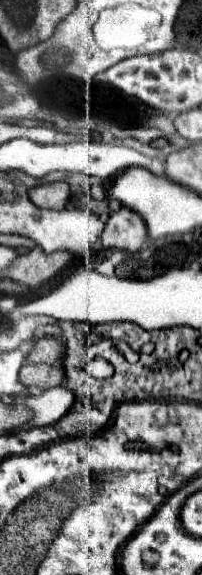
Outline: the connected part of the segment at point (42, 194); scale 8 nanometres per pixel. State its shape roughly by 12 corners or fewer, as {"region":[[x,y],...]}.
{"region":[[63,181],[29,189],[29,199],[43,209],[63,209],[69,185]]}

